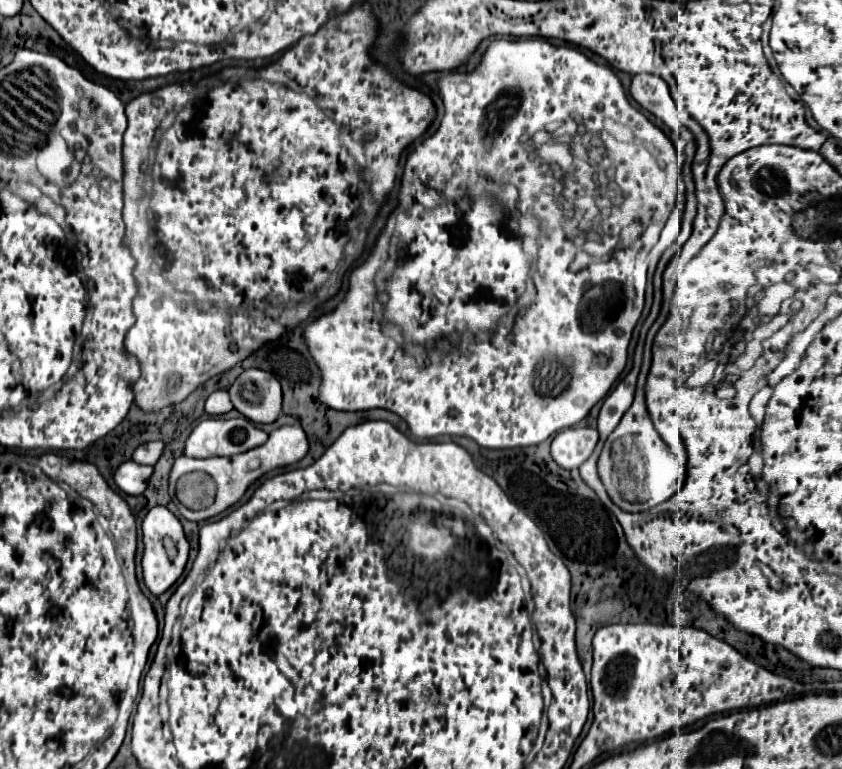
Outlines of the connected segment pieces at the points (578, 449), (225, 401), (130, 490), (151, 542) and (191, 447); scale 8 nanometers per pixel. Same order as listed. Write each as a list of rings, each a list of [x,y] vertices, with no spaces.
[[[570,427],[552,441],[552,457],[564,469],[578,469],[594,451],[598,431],[592,427]]]
[[[214,391],[208,399],[206,399],[206,413],[208,415],[224,415],[228,411],[232,411],[234,405],[230,401],[228,391]]]
[[[126,461],[116,469],[114,481],[128,495],[142,495],[148,487],[148,479],[152,477],[152,473],[154,473],[154,467]]]
[[[152,507],[146,519],[142,521],[142,533],[144,533],[144,557],[142,557],[144,583],[154,595],[160,595],[168,587],[172,587],[176,579],[182,575],[190,553],[190,543],[184,535],[182,523],[168,507]]]
[[[246,417],[238,419],[204,419],[186,439],[184,455],[188,457],[232,457],[260,447],[268,433],[258,429]]]

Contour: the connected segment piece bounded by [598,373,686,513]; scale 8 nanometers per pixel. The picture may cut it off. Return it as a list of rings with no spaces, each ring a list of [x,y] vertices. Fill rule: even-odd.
[[[642,373],[634,403],[624,413],[620,425],[606,439],[600,461],[598,461],[598,473],[610,499],[620,509],[630,513],[646,511],[646,509],[652,509],[654,505],[668,501],[672,495],[676,495],[684,487],[684,481],[686,481],[686,457],[674,455],[668,443],[654,429],[654,423],[644,403],[644,383],[646,383],[646,375]]]

